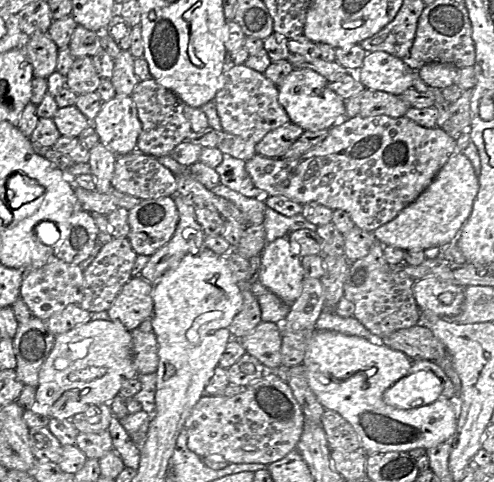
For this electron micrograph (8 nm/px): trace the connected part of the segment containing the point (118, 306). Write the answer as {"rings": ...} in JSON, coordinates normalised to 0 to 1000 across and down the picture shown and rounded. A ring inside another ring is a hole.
{"rings":[[[269,573],[241,604],[217,649],[223,664],[267,687],[308,658],[310,645],[310,589]]]}

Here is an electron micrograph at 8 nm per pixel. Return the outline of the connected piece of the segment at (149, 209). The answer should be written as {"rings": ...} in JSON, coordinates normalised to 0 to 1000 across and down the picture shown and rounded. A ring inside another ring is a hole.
{"rings":[[[350,409],[285,415],[259,438],[263,477],[257,496],[277,529],[306,531],[348,494],[360,459],[362,442]]]}

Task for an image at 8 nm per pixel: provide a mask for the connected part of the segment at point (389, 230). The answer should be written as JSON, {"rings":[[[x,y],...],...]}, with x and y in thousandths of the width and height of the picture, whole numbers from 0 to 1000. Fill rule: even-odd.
{"rings":[[[921,315],[840,417],[753,483],[775,508],[806,512],[818,521],[897,510],[929,488],[931,475],[953,444],[968,394],[968,367],[951,332],[937,315]]]}

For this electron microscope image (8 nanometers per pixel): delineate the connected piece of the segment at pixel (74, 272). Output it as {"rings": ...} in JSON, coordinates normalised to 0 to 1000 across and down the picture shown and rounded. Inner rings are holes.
{"rings":[[[111,529],[83,554],[43,560],[40,618],[65,656],[93,666],[123,647],[140,631],[160,631],[168,618],[168,562],[158,550],[142,550]]]}

